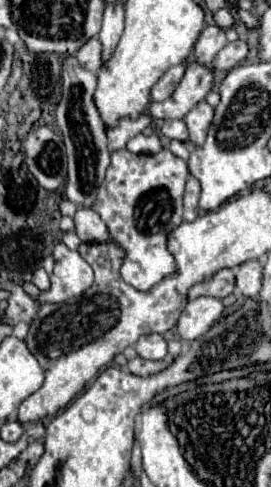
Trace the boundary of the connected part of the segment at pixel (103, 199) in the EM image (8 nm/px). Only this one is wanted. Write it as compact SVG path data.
M120 149L112 153L104 185L92 209L108 225L112 239L124 249L126 257L120 267L122 279L134 289L148 291L164 277L176 275L176 261L168 251L168 235L182 219L182 195L188 179L186 161L178 159L170 149L160 153L130 153Z

